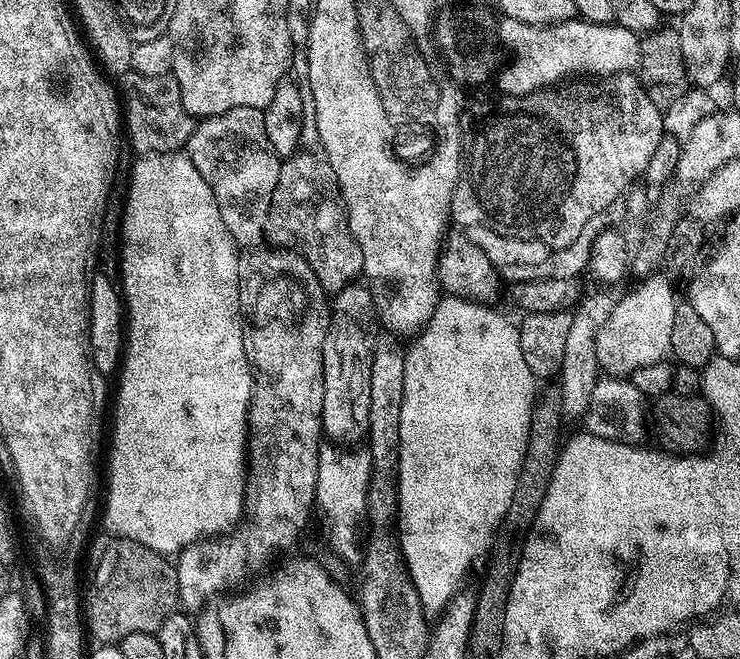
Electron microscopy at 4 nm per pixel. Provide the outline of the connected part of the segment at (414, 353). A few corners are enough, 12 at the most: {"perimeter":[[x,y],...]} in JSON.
{"perimeter":[[445,295],[405,351],[401,554],[440,614],[500,528],[538,380]]}

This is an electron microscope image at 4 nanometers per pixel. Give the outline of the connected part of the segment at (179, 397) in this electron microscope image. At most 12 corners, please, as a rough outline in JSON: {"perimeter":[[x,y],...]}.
{"perimeter":[[183,151],[124,204],[113,537],[245,515],[240,262]]}

